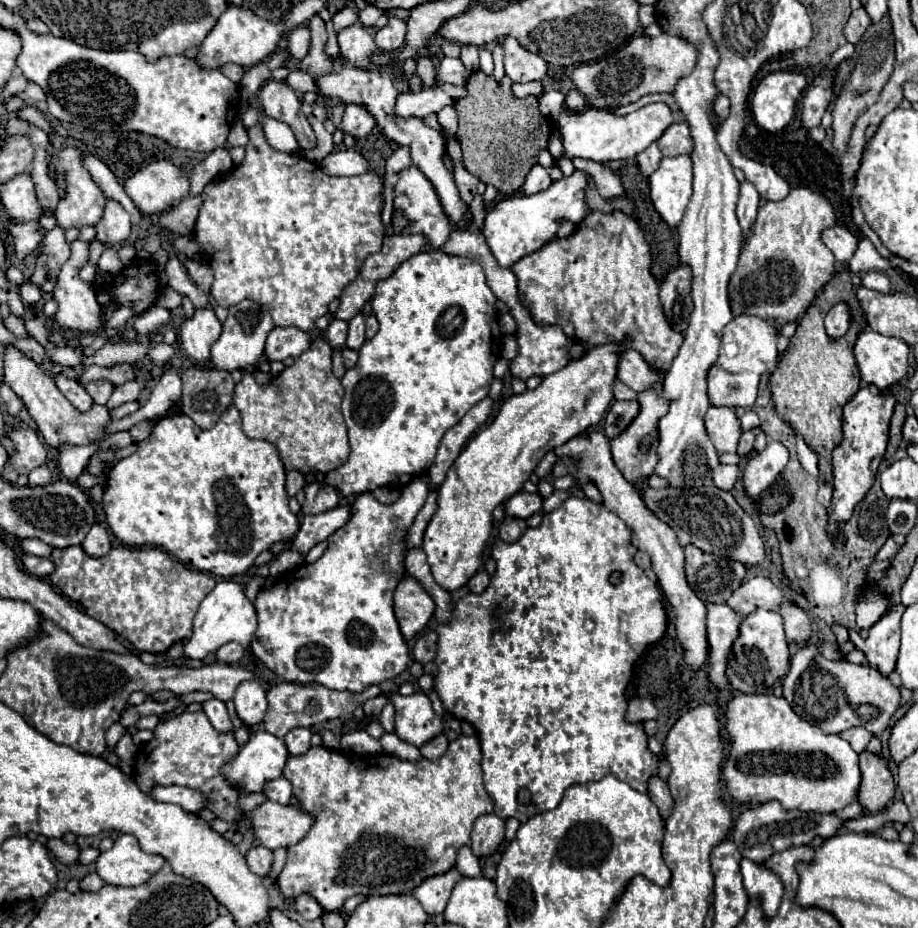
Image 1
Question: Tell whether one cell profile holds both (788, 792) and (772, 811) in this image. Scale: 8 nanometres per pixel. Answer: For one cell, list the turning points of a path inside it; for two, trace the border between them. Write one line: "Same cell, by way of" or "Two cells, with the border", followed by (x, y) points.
Two cells, with the border (748, 806), (776, 800), (788, 811), (836, 812)

